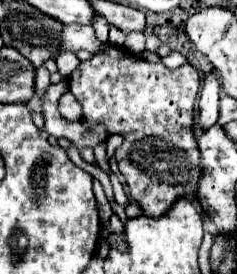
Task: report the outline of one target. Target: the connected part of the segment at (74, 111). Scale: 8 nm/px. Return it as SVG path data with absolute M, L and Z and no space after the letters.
M69 91L59 101L59 113L67 121L79 121L81 119L81 105L79 105L79 101Z

